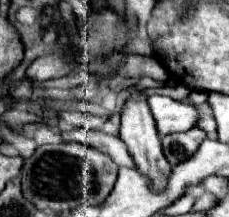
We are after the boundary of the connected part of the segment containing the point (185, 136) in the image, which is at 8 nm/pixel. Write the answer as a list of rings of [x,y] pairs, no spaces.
[[[194,126],[194,130],[182,132],[182,134],[162,136],[162,148],[164,148],[166,160],[172,166],[176,166],[176,162],[184,162],[184,158],[190,158],[192,154],[196,154],[196,150],[204,138],[206,138],[206,132],[198,126]]]

